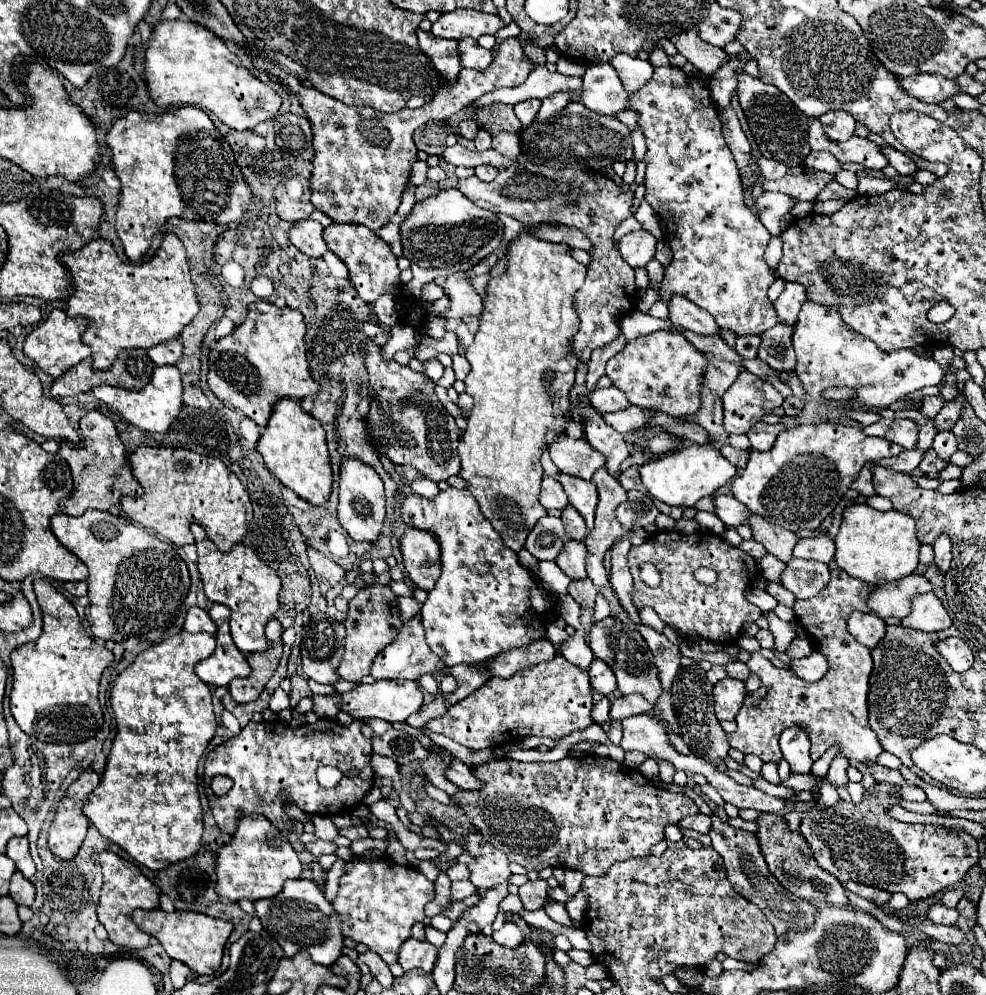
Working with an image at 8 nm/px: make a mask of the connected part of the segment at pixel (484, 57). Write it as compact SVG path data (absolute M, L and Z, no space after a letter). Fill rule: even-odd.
M461 38L459 40L459 54L465 68L471 70L487 70L493 62L493 54L485 48L481 48L473 38Z

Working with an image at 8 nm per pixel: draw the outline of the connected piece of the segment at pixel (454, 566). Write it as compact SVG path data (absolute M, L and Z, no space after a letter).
M449 488L445 492L439 492L433 500L425 500L419 494L409 494L401 502L401 518L415 528L433 532L441 542L441 576L421 608L421 622L429 648L447 666L481 664L489 658L495 658L497 654L515 648L523 650L535 642L529 638L527 630L533 626L533 622L547 624L549 618L553 618L555 602L549 600L539 580L519 564L517 552L507 548L501 540L501 534L497 534L491 522L481 516L479 504L473 500L473 494L469 490Z

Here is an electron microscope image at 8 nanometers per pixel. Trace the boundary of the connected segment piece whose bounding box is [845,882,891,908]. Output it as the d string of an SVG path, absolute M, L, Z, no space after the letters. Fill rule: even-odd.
M847 882L845 888L849 892L853 892L853 894L857 894L857 896L861 896L861 898L873 902L879 908L885 906L889 902L889 898L891 898L891 894L885 894L885 890L877 890L873 886L865 886L865 884L857 884L857 882Z

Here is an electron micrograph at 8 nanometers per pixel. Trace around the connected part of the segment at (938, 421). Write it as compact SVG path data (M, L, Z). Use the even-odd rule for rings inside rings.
M957 396L957 398L953 398L953 400L949 400L949 402L945 402L945 406L939 410L939 414L933 418L933 422L935 422L935 426L937 426L937 430L941 432L941 430L951 430L953 426L955 426L955 422L959 420L959 414L961 414L961 408L963 406L969 406L969 400L967 400L967 396Z

